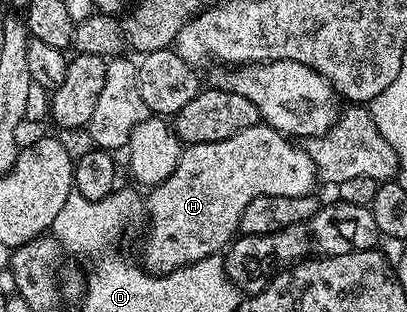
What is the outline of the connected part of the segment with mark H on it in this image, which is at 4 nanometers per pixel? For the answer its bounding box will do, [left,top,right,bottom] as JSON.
[147,124,317,273]

